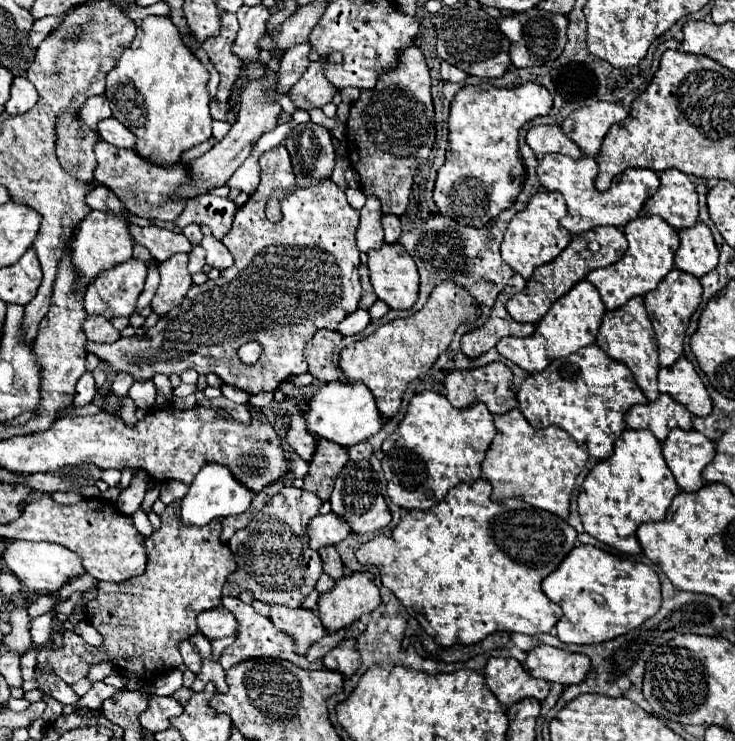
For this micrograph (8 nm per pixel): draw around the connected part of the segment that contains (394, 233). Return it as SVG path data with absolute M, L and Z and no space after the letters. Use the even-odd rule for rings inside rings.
M387 214L383 216L383 230L385 230L385 244L395 244L401 234L401 222L397 216Z

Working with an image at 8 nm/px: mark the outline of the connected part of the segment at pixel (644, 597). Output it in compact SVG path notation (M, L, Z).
M577 544L575 550L571 550L571 554L563 560L563 566L559 566L555 574L549 574L541 582L541 588L547 594L547 598L551 598L563 610L563 618L557 622L555 628L557 628L557 638L565 644L595 644L595 642L617 638L637 628L639 624L643 624L647 618L657 614L657 610L661 608L659 576L647 564L623 560L595 546Z

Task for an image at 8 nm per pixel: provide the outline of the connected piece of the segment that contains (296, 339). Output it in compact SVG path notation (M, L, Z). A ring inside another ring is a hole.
M279 144L279 146L275 146L275 148L267 150L267 152L263 152L261 158L259 158L259 164L261 164L261 184L259 184L259 188L255 190L255 194L251 194L249 202L237 210L235 220L233 220L233 228L231 228L229 234L223 238L223 244L227 246L227 250L229 250L231 256L235 258L235 264L233 264L231 268L223 270L217 280L207 280L207 282L201 284L201 286L191 286L189 292L187 292L187 296L185 296L185 300L183 300L175 310L171 310L169 314L165 314L165 316L159 320L157 326L149 328L149 336L151 336L151 338L119 338L119 340L113 342L113 344L87 342L87 346L85 346L87 352L91 352L91 354L95 354L99 360L107 362L115 372L131 374L135 380L151 380L155 374L165 374L165 376L181 374L183 370L193 368L193 370L197 370L199 374L211 374L211 372L213 372L213 374L217 374L225 384L231 384L231 386L235 386L235 388L239 388L239 390L243 390L243 392L247 392L247 394L259 394L259 392L263 392L263 390L273 392L273 390L275 390L283 380L287 380L291 374L305 374L305 372L307 372L307 362L305 362L305 356L303 356L305 344L307 344L307 342L313 338L313 334L315 334L317 330L321 330L321 328L335 330L337 324L339 324L343 318L347 318L351 312L355 312L357 302L359 302L359 296L361 296L361 284L359 284L359 274L357 274L359 250L357 250L357 246L355 246L355 232L357 232L357 228L359 228L359 210L355 210L355 208L349 206L349 202L347 202L347 198L345 198L345 192L343 192L331 178L323 178L323 180L321 180L319 184L315 184L315 186L295 188L295 174L293 174L291 158L289 158L287 148L285 148L283 144ZM275 188L285 188L285 190L289 190L287 198L281 200L283 220L277 222L277 224L269 222L269 220L265 218L265 210L263 210L263 208L265 208L265 202L267 202L267 198L269 198L269 194L271 194ZM251 340L255 340L255 342L259 342L259 344L263 346L263 354L261 354L261 358L259 358L253 366L247 366L247 364L243 364L243 362L239 360L237 350L239 350L241 344L251 342Z

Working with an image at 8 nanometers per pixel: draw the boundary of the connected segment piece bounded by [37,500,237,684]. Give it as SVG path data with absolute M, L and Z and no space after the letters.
M179 500L169 504L161 514L161 528L145 540L149 550L145 574L121 584L99 582L97 598L87 602L87 620L103 636L103 644L95 648L75 632L65 632L65 646L61 650L41 648L37 662L51 664L67 684L87 678L89 666L99 662L113 662L121 672L141 680L151 680L155 674L183 664L179 644L197 632L195 618L199 612L221 604L221 588L227 576L237 570L235 558L227 544L221 544L219 534L219 520L203 528L183 526L179 522Z

